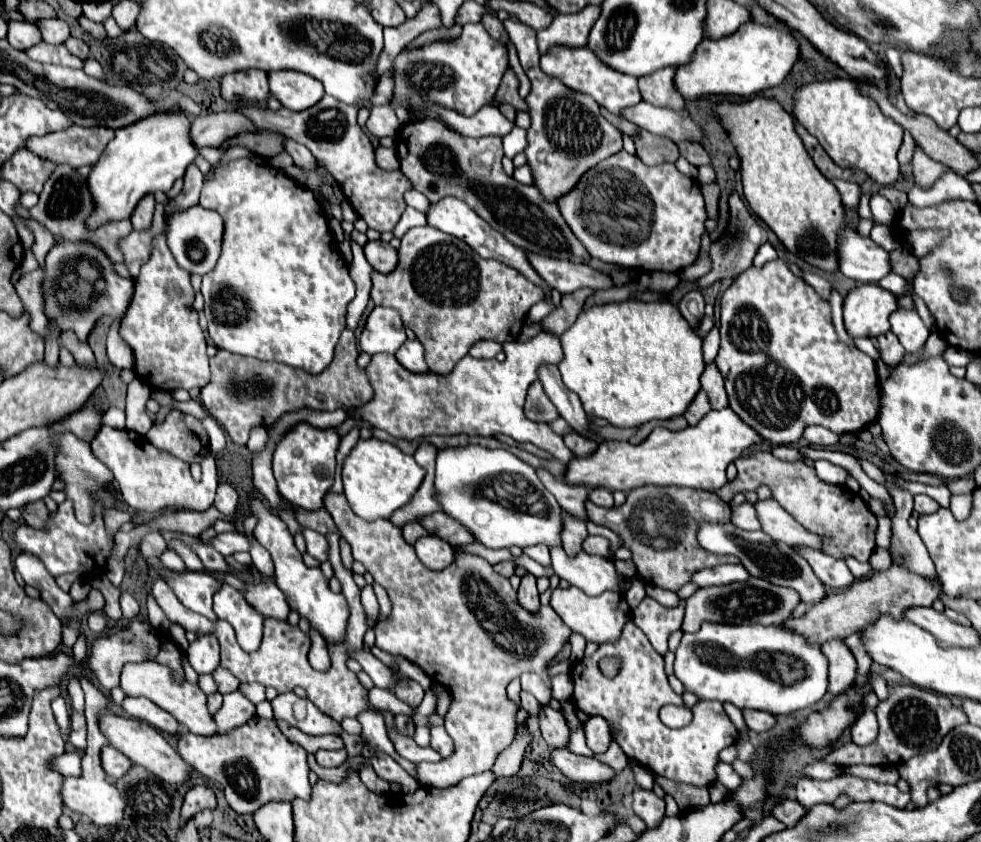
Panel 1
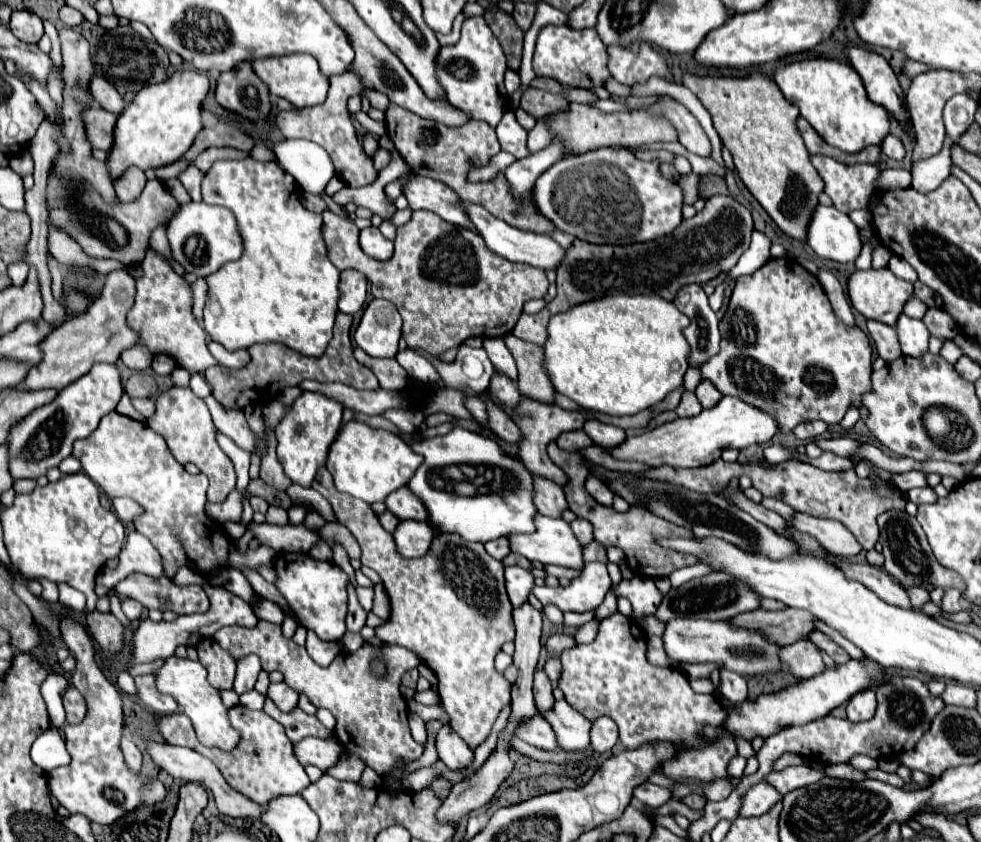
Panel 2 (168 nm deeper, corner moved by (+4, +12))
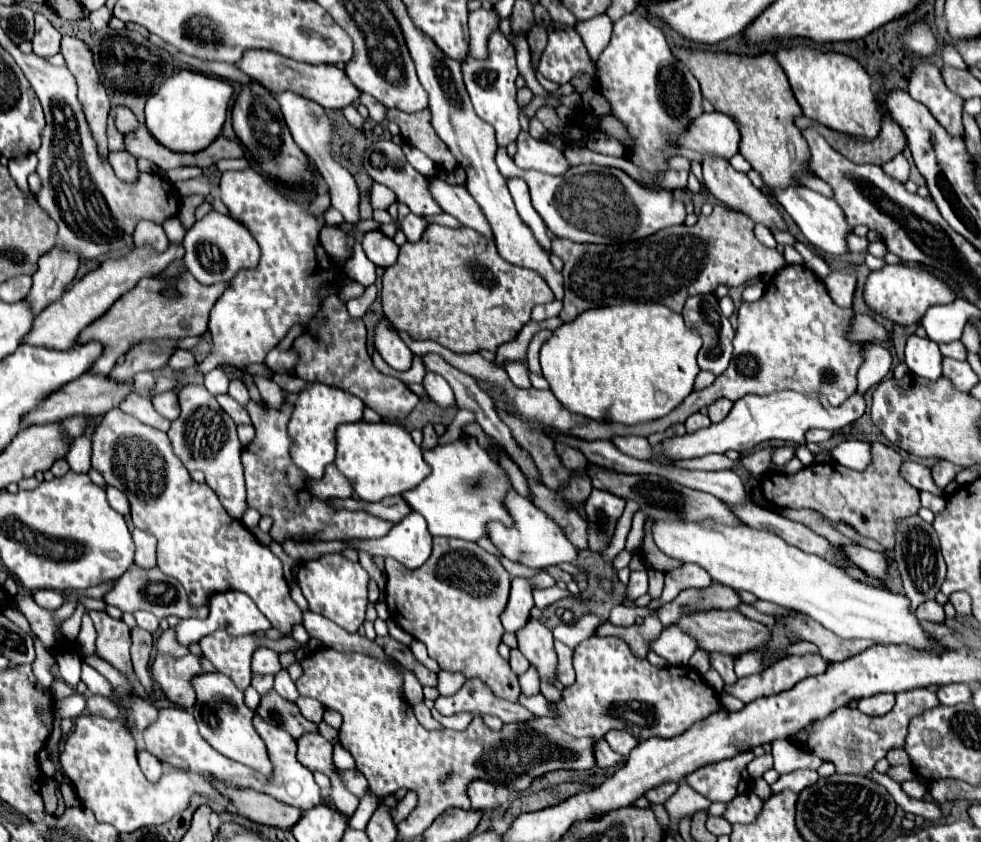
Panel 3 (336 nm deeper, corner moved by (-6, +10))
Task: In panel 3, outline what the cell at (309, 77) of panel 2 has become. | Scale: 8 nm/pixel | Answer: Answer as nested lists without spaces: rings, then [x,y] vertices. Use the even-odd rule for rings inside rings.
[[[249,49],[243,55],[243,59],[237,63],[237,67],[243,73],[247,73],[251,79],[265,85],[267,89],[291,89],[293,93],[299,93],[303,97],[311,97],[311,101],[317,101],[327,111],[347,107],[359,99],[359,89],[349,81],[349,77],[341,69],[337,69],[335,65],[329,65],[329,63],[305,65],[305,63],[293,61],[293,59],[287,59],[283,55],[277,55],[273,51]]]

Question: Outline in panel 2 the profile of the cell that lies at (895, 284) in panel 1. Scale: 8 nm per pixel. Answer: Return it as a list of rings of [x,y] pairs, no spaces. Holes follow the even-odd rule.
[[[875,245],[875,247],[873,247],[873,259],[871,259],[871,265],[873,265],[875,269],[887,267],[891,255],[893,255],[893,253],[889,253],[889,249],[885,249],[885,247],[881,247],[881,245]]]

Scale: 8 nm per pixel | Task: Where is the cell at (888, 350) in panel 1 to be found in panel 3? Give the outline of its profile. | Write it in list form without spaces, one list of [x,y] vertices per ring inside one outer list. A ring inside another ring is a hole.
[[[855,315],[855,323],[851,327],[851,339],[853,341],[891,341],[893,335],[879,325],[871,315]]]

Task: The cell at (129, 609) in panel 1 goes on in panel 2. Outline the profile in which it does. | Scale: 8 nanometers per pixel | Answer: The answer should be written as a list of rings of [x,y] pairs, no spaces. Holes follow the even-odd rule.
[[[123,599],[123,601],[121,601],[121,607],[123,607],[123,613],[127,615],[129,621],[137,621],[137,619],[143,615],[141,603],[137,603],[137,601],[133,601],[133,599]]]

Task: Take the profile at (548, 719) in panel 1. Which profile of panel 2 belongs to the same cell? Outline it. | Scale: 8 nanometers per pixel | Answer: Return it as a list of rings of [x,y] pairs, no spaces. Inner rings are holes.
[[[543,669],[535,671],[535,681],[533,681],[533,695],[539,711],[549,711],[553,707],[553,693],[551,693],[551,681],[545,675]]]

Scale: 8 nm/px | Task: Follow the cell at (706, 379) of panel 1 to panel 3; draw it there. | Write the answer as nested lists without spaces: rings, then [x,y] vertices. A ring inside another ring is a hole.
[[[719,399],[719,401],[713,401],[709,407],[707,407],[707,415],[709,415],[709,419],[713,421],[713,423],[717,423],[717,421],[721,421],[729,411],[731,411],[731,401],[727,401],[727,399]]]

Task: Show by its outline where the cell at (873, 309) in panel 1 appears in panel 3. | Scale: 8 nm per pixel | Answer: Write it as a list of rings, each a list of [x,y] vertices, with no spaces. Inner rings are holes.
[[[885,265],[883,269],[873,271],[865,281],[863,297],[867,307],[875,315],[881,315],[903,327],[919,323],[929,307],[951,303],[957,299],[957,295],[941,279],[933,277],[921,267],[909,267],[909,265]]]

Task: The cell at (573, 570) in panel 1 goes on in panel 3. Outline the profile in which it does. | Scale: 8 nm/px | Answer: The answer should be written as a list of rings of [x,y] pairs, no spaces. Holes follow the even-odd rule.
[[[509,491],[505,497],[505,507],[513,515],[515,525],[507,529],[501,523],[489,523],[489,539],[501,549],[501,553],[507,559],[523,563],[527,567],[535,567],[535,569],[561,565],[561,563],[573,563],[577,559],[579,549],[575,549],[575,545],[567,541],[567,535],[563,535],[563,529],[559,529],[559,525],[555,525],[555,521],[547,517],[547,513],[539,511],[531,501],[527,501],[515,491]]]

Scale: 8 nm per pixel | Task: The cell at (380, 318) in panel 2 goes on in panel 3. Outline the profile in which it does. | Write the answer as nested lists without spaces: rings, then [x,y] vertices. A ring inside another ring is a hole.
[[[387,317],[379,319],[373,333],[373,345],[379,351],[379,355],[385,359],[385,363],[397,371],[405,371],[411,367],[413,353],[401,339],[401,335],[395,331],[395,327],[387,321]]]

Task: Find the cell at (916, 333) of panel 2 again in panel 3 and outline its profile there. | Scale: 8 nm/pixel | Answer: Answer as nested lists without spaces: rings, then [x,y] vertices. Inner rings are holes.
[[[915,333],[909,335],[905,347],[905,363],[915,375],[935,381],[941,375],[941,359],[943,355],[935,341]]]

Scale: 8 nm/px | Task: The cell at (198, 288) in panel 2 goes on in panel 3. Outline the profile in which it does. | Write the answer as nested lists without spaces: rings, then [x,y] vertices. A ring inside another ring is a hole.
[[[183,271],[177,279],[167,279],[159,281],[153,277],[143,277],[133,289],[125,293],[125,297],[119,297],[115,305],[95,319],[91,325],[87,325],[79,337],[75,339],[75,345],[85,345],[87,341],[99,341],[103,345],[103,355],[91,365],[89,373],[95,375],[107,375],[117,359],[125,355],[133,345],[145,341],[145,339],[159,339],[159,337],[171,337],[171,339],[181,339],[181,337],[199,337],[207,331],[207,321],[209,313],[215,305],[215,301],[221,297],[225,291],[227,283],[215,283],[215,285],[203,285],[191,277],[191,273]],[[171,283],[175,289],[181,291],[179,299],[165,299],[159,295],[159,291]]]

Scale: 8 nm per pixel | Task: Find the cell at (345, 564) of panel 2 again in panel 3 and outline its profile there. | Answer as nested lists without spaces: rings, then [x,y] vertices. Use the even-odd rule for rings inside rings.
[[[419,513],[407,515],[385,537],[379,539],[345,539],[347,547],[355,551],[367,551],[371,555],[393,557],[407,569],[421,567],[431,555],[431,533]]]

